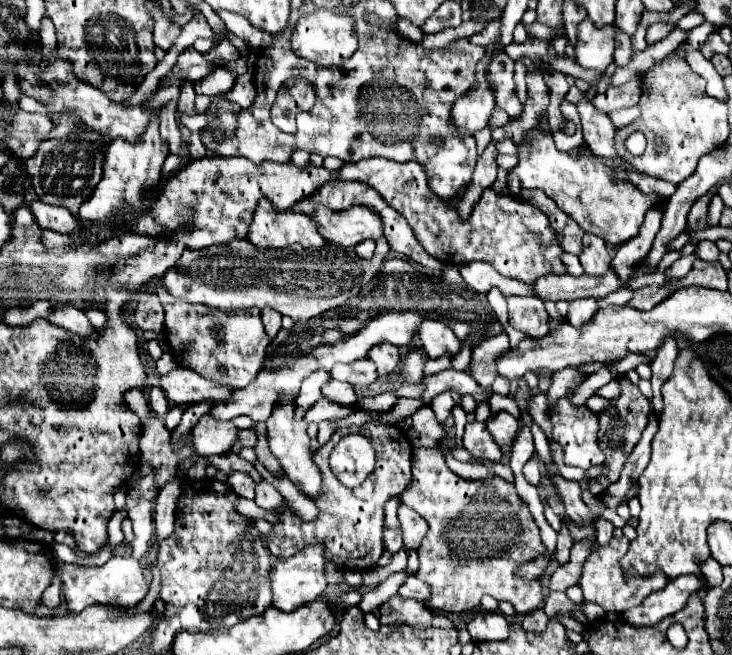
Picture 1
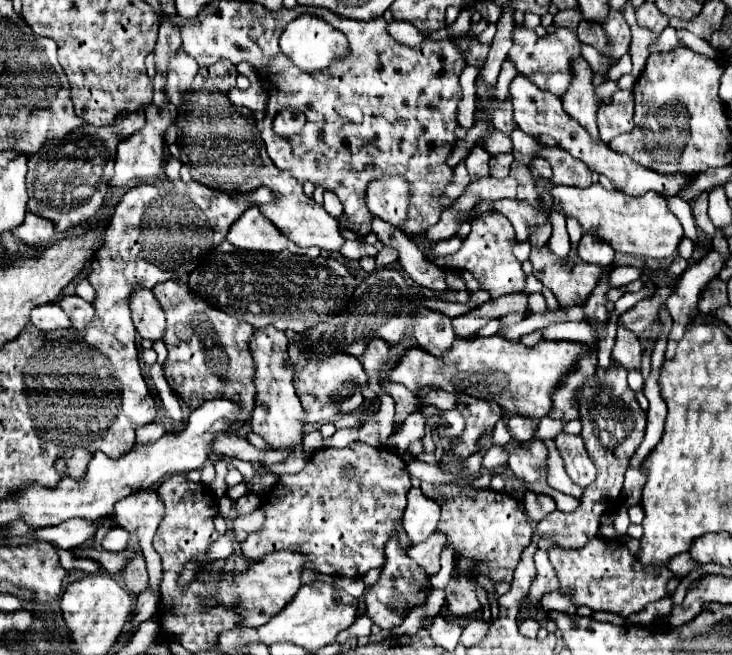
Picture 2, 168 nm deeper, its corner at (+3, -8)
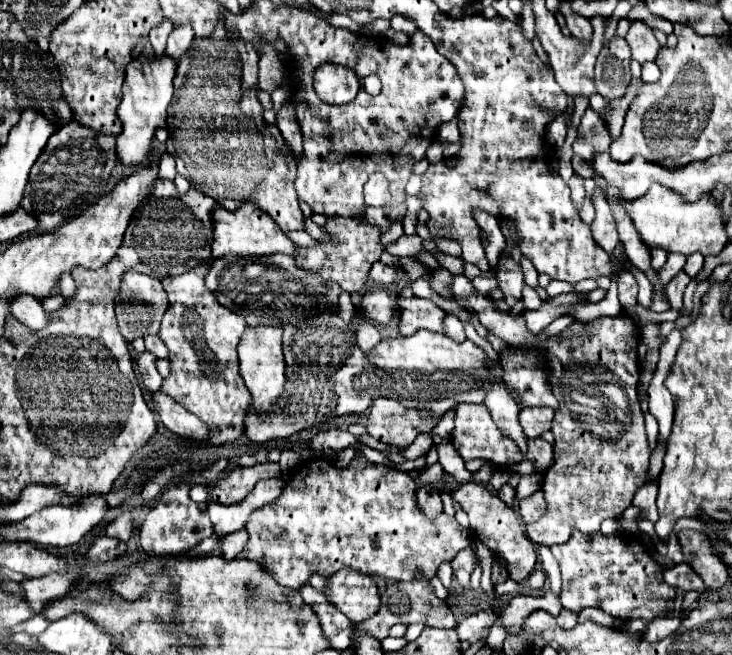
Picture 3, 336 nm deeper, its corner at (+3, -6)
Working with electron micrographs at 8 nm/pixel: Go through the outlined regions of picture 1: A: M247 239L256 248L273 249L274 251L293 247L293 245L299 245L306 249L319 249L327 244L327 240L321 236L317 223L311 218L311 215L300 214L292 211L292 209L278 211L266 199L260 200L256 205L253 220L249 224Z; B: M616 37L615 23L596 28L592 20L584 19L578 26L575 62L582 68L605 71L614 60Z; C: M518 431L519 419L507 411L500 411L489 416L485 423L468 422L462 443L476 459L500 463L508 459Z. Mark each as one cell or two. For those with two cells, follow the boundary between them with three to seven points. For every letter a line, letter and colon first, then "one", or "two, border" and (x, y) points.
A: one
B: one
C: two, border (485, 423), (487, 431), (504, 458)

